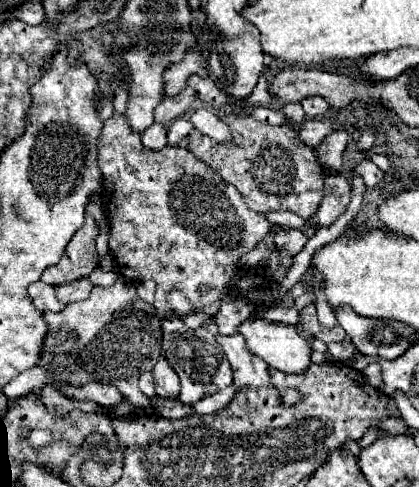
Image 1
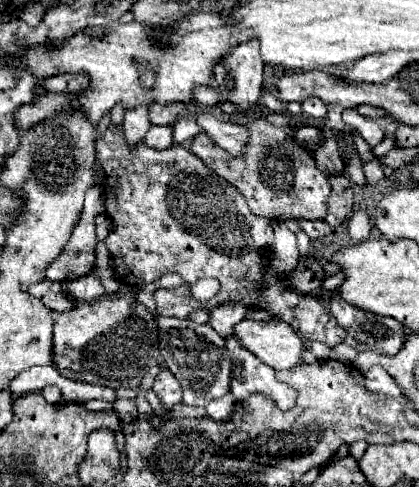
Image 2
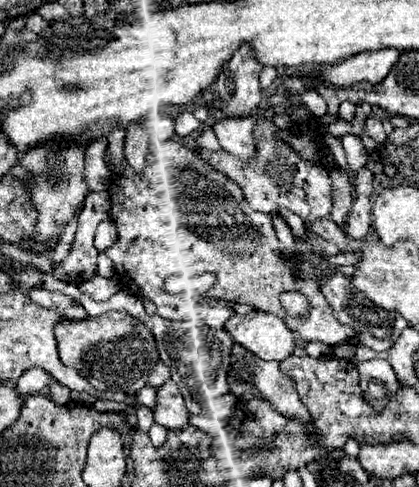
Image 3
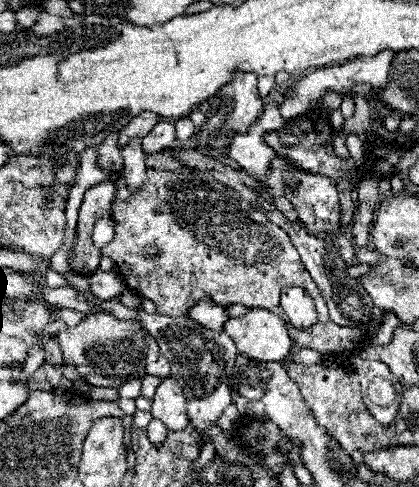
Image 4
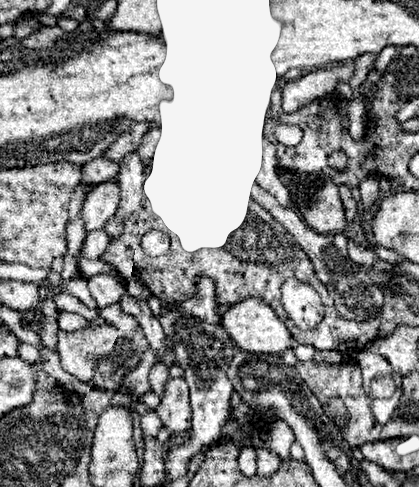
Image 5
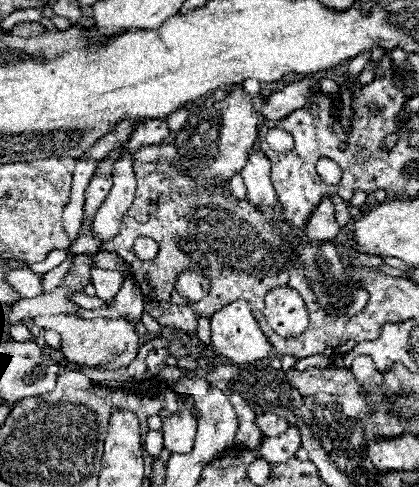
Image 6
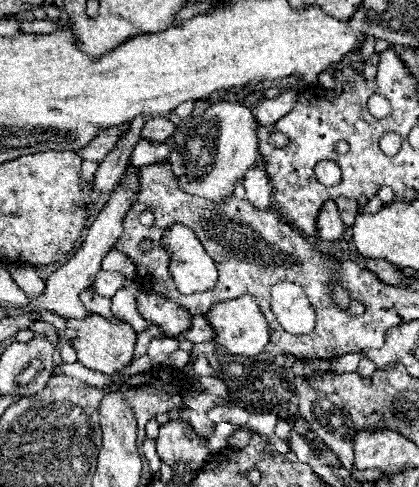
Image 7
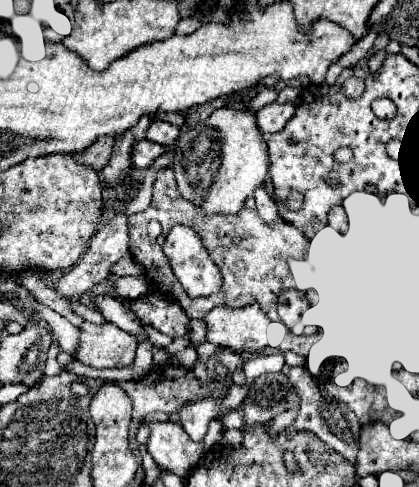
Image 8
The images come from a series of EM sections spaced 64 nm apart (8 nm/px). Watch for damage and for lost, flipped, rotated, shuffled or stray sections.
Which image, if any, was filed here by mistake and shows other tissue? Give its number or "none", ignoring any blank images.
none

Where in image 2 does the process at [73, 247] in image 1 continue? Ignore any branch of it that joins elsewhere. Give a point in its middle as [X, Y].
[77, 260]

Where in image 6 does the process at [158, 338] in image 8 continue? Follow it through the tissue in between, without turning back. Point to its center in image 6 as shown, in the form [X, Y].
[130, 304]

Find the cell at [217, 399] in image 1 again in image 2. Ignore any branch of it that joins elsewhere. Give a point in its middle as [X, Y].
[220, 410]

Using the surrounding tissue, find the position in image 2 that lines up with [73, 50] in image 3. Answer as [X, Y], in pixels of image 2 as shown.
[72, 44]

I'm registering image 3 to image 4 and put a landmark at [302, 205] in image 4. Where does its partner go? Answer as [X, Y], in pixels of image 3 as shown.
[296, 200]

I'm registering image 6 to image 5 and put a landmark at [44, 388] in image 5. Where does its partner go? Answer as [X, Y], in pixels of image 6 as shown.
[62, 380]

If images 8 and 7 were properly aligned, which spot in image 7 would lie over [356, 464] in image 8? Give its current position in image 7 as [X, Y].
[350, 461]

